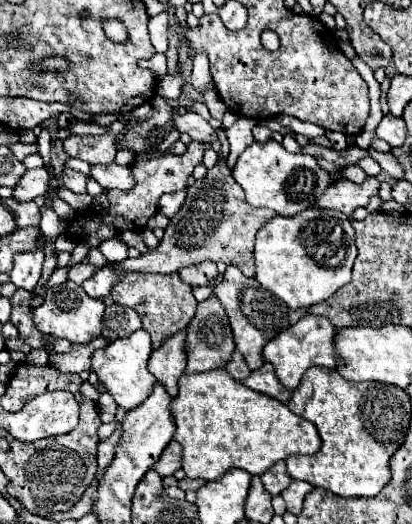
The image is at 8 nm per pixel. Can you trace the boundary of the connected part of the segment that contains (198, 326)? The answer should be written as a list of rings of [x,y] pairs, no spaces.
[[[209,296],[205,302],[197,304],[195,318],[187,326],[187,338],[185,338],[187,368],[185,372],[195,374],[195,372],[209,372],[213,368],[223,368],[231,360],[233,350],[235,350],[235,344],[233,344],[233,334],[231,334],[227,314],[221,308],[219,300],[215,296]]]

